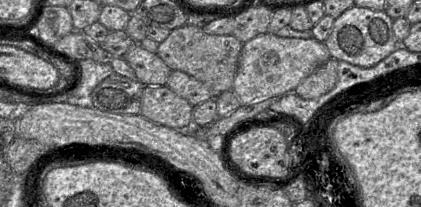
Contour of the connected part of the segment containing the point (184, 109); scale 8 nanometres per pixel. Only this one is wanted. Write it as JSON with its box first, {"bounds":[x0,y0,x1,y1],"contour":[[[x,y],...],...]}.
{"bounds":[140,86,193,130],"contour":[[[143,86],[140,114],[176,130],[193,126],[193,106],[168,86]]]}

